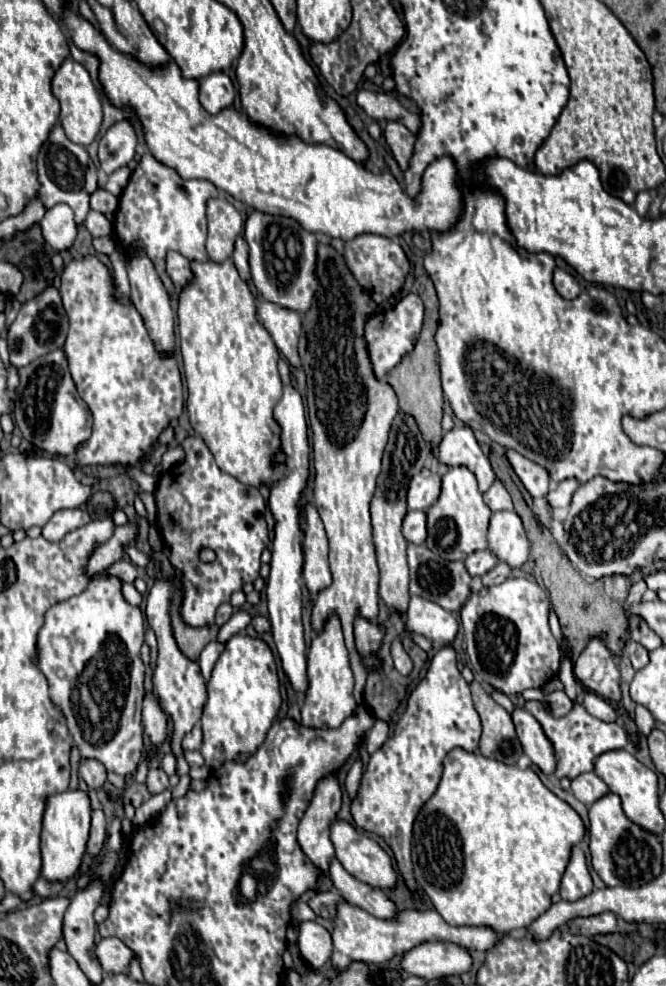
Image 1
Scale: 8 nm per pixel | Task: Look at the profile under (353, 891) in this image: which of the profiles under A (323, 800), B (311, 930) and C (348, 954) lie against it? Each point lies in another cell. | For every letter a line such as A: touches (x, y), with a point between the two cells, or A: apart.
A: touches (329, 867)
B: apart
C: touches (371, 913)

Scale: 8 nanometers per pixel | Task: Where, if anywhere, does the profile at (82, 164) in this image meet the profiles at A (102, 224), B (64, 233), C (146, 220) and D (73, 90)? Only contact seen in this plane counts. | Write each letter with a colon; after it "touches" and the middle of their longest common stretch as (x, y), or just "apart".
A: touches (85, 217)
B: touches (70, 207)
C: apart
D: touches (68, 137)

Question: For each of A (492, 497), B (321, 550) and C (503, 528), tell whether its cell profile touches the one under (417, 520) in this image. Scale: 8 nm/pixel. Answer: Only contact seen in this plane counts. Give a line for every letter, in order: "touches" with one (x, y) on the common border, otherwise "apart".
A: apart
B: apart
C: apart

